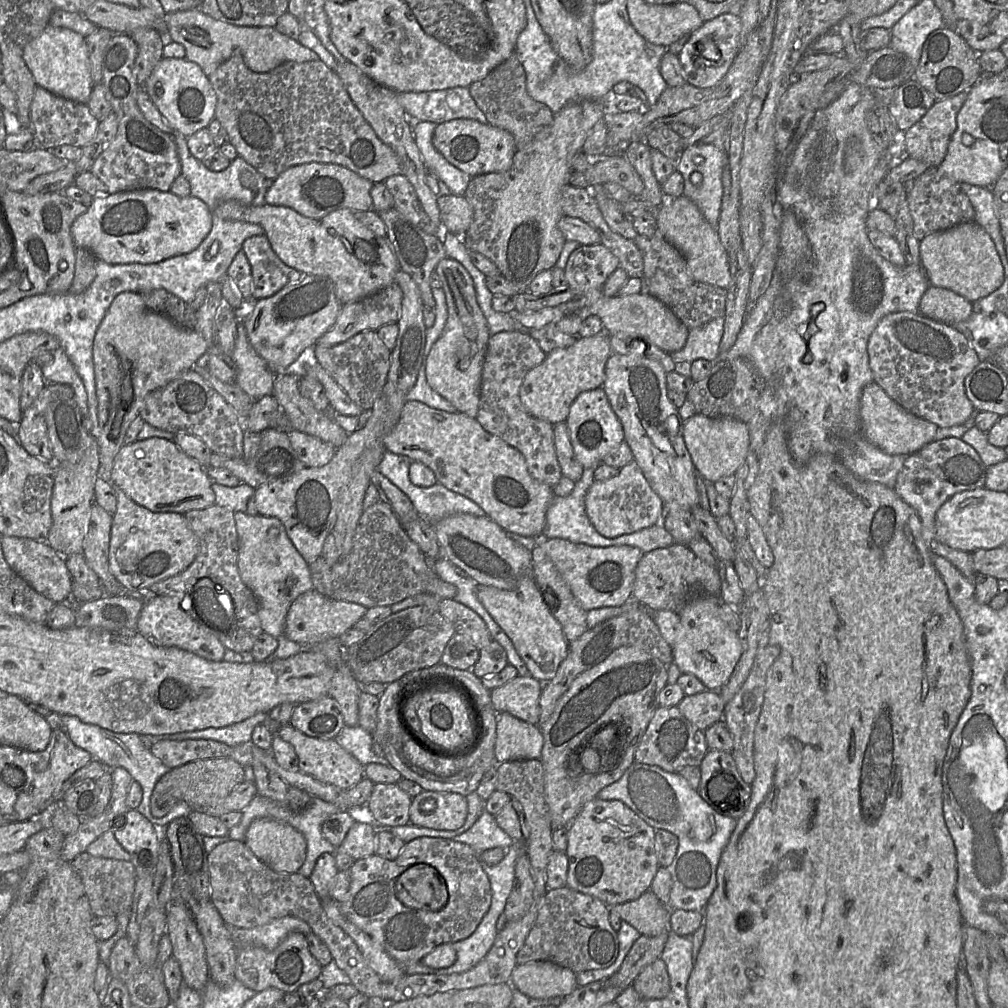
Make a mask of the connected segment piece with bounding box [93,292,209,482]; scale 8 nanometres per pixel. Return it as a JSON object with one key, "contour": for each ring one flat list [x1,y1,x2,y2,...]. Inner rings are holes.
{"contour":[[123,292,115,297,96,331,93,344,93,362,96,394,98,398,99,471,102,479,111,482,114,459,125,444,124,437,132,421,139,415,147,395,169,383,183,372,195,366,197,360,208,351,209,345,195,329,178,326,168,317,148,310,138,292]]}

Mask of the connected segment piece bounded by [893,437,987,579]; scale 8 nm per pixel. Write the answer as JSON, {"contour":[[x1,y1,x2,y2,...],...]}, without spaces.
{"contour":[[948,437,935,440,916,453,907,456,897,475,894,490,910,505,921,520,922,537,931,553,941,556,955,566,967,579,973,579,972,555,953,549,936,538,935,516,937,510,956,493,983,488,987,467,978,453,961,439]]}

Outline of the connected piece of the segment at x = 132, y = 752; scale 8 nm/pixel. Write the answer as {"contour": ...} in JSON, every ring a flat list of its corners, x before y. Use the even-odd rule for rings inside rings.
{"contour":[[60,716,64,728,59,730,65,731,76,746,88,751,92,755,93,760,100,761,107,769,116,767,126,769,131,774,133,780,141,785,143,797,136,810,152,823,152,818,154,817,150,809,152,792,158,780,171,769,152,754,151,749,145,746,139,734,116,733,94,724,84,723,76,716]]}

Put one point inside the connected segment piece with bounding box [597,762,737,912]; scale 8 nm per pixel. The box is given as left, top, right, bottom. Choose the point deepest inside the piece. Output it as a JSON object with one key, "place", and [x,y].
{"place":[665,801]}

